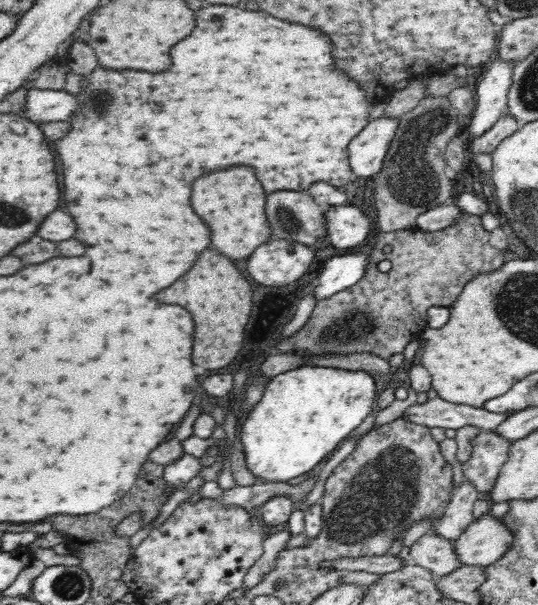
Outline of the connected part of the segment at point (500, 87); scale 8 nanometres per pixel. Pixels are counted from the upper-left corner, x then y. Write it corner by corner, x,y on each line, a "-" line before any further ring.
496,58
488,65
482,81
474,81
475,107
468,131
475,140
484,135
508,111
508,87
512,83
513,64

